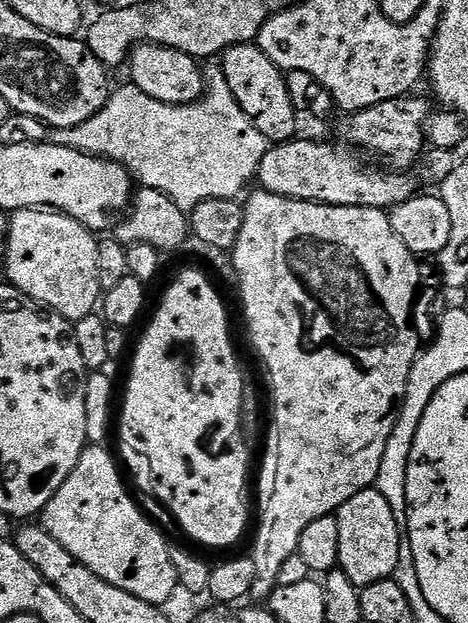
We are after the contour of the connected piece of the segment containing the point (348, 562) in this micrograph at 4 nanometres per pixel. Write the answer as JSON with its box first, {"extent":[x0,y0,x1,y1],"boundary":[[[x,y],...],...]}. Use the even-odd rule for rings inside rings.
{"extent":[338,486,403,585],"boundary":[[[372,486],[361,490],[361,494],[353,494],[349,502],[345,502],[338,510],[341,526],[341,550],[339,551],[339,568],[357,585],[372,584],[382,580],[392,579],[399,571],[399,551],[403,537],[399,531],[399,523],[393,514],[393,506],[381,493],[378,487]]]}

